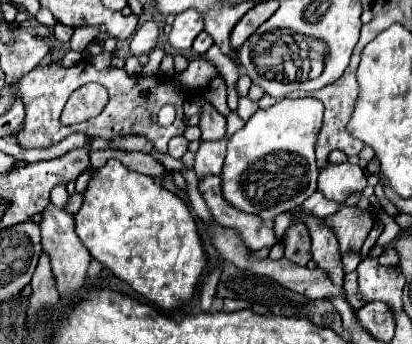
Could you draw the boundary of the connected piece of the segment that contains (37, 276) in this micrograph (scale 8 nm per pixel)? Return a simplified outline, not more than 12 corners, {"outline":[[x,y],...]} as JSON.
{"outline":[[47,252],[33,274],[29,318],[59,300]]}

